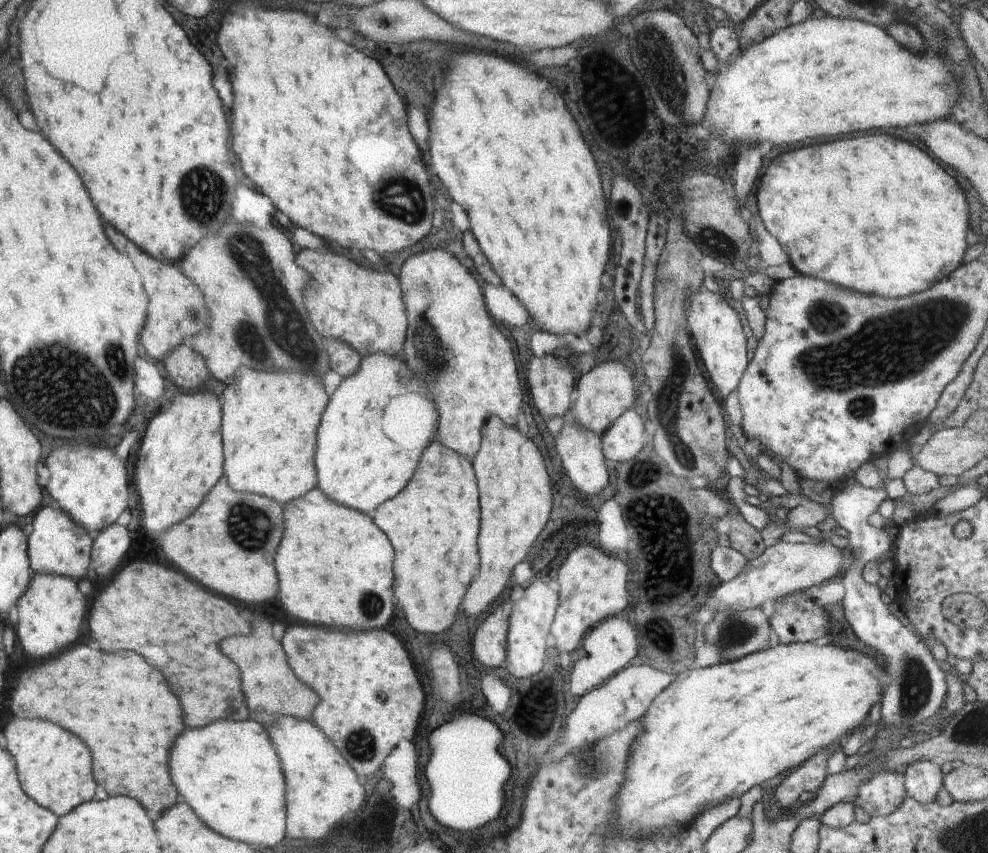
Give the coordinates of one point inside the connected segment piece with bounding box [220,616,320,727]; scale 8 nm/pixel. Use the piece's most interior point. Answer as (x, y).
(271, 688)

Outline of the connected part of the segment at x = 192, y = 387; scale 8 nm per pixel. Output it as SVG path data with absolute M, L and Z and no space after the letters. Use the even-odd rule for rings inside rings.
M186 342L168 351L162 362L168 371L168 379L184 390L200 392L205 389L208 377L212 376L204 357Z

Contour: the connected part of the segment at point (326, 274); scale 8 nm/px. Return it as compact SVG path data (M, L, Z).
M300 250L295 257L296 264L309 272L309 279L303 294L304 304L320 336L326 340L335 338L348 343L362 358L377 352L394 356L402 355L401 348L406 336L407 318L398 278L394 278L388 272L370 270L349 257L334 254L334 252Z

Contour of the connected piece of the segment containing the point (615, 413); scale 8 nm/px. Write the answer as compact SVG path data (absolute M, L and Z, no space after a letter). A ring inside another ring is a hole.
M608 360L596 364L587 370L578 380L574 388L574 397L570 406L570 416L592 432L603 435L606 429L624 412L635 406L636 390L634 390L633 376L622 362Z

